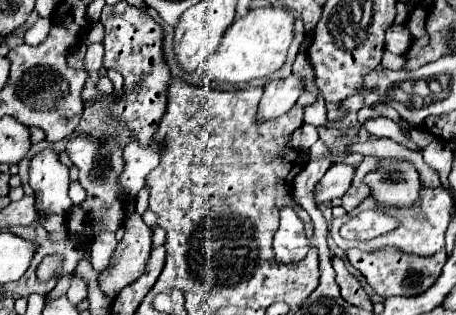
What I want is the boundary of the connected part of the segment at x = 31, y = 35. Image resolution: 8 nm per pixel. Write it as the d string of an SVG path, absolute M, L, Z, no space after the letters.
M38 19L38 21L26 31L24 41L30 43L30 45L40 45L40 43L48 37L48 33L50 33L50 25L52 25L50 19Z

